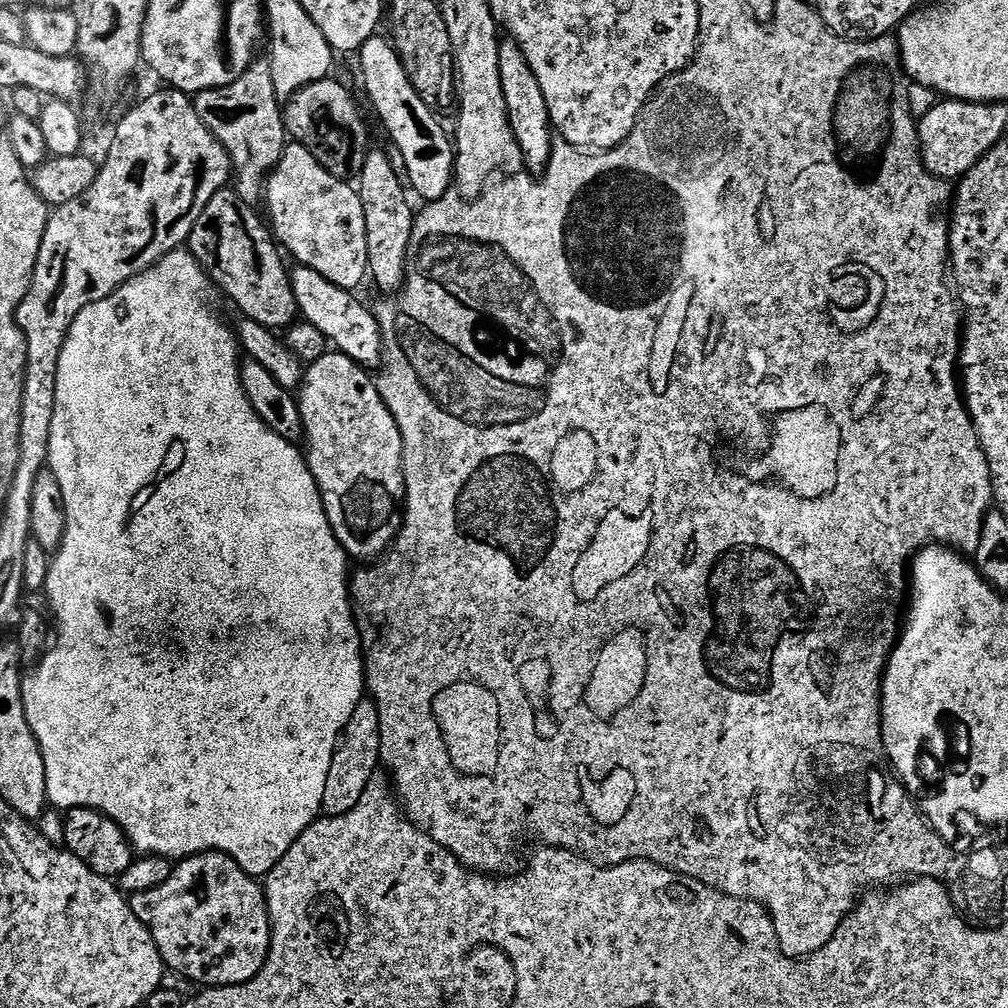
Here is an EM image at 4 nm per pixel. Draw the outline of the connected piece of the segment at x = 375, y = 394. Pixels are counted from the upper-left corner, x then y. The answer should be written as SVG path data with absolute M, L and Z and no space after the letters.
M335 350L325 351L323 356L319 356L317 360L311 361L307 365L306 371L302 376L302 383L298 389L298 403L300 405L300 417L304 423L303 439L308 440L308 448L306 447L306 459L308 468L314 474L316 484L320 488L320 497L324 503L326 510L326 518L330 522L330 526L334 530L334 534L338 538L338 542L348 553L353 561L364 560L360 562L372 562L377 558L383 557L388 549L396 543L396 537L400 535L400 530L404 522L404 443L402 442L402 434L398 430L398 422L394 418L394 414L390 414L390 410L386 406L386 402L382 398L377 381L370 377L369 369L354 363L344 353Z

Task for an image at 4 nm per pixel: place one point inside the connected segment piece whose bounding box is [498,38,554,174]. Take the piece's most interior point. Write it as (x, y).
(529, 117)

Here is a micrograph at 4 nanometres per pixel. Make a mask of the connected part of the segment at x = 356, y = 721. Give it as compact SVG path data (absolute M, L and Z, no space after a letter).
M360 700L351 715L350 722L341 733L341 741L336 745L334 758L331 760L330 773L323 794L321 811L324 816L341 816L349 813L361 801L362 794L375 779L374 772L380 764L381 738L383 728L375 700Z

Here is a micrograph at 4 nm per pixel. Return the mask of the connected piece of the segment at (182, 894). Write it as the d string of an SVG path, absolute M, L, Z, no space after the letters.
M199 852L197 856L187 857L173 867L170 878L166 878L166 882L162 882L160 888L154 890L146 890L142 894L134 894L130 897L130 903L134 914L140 921L148 927L150 934L154 938L154 942L158 946L160 956L164 959L165 965L171 971L191 981L193 985L207 986L210 988L225 988L226 986L234 986L235 984L245 984L250 982L262 970L262 966L268 957L270 950L270 942L272 941L272 923L268 917L268 903L264 897L264 889L261 881L255 876L246 874L246 870L242 870L242 866L238 866L238 862L232 856L227 856L224 852Z

